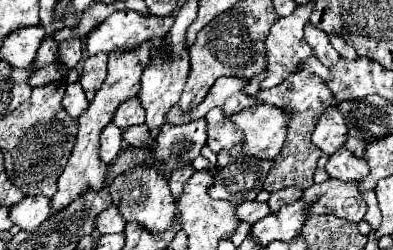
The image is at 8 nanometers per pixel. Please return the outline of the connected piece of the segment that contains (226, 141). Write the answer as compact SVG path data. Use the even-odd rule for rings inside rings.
M212 109L206 115L208 121L208 147L214 153L222 149L232 149L242 141L242 131L232 123L230 117L222 113L222 109Z

